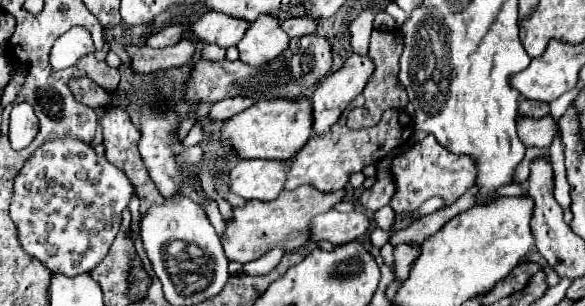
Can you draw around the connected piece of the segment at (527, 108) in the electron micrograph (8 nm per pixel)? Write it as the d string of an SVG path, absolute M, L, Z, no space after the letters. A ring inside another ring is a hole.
M522 99L520 107L518 107L518 115L532 117L532 119L540 119L548 113L550 113L550 107L546 103L538 103L538 101L530 101L530 99Z

